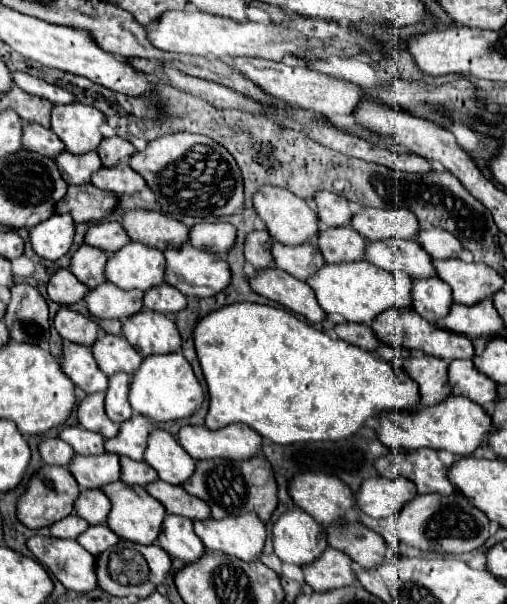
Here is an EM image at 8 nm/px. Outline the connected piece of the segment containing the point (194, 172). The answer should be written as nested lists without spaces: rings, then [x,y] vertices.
[[[174,133],[158,137],[130,159],[130,167],[144,177],[160,209],[170,217],[222,217],[244,207],[244,181],[236,159],[206,135]]]

